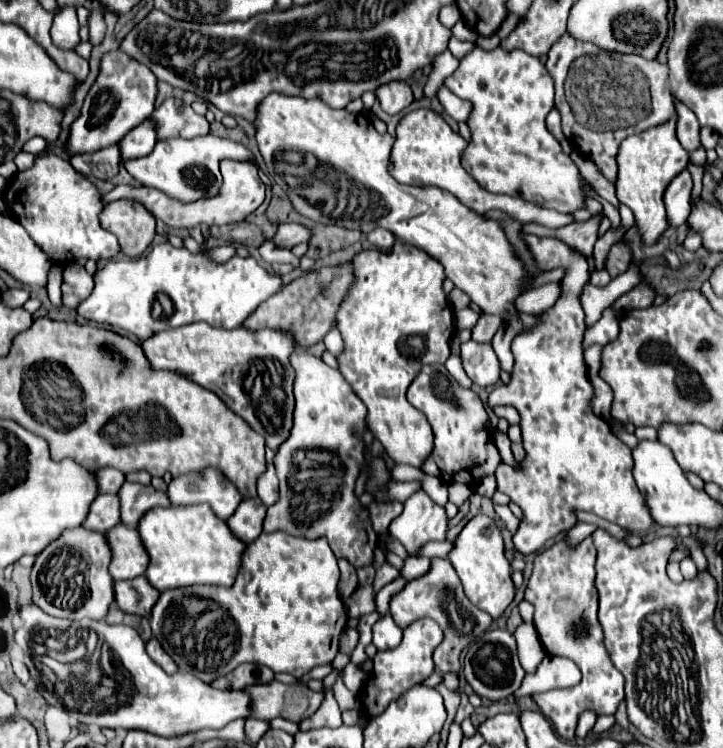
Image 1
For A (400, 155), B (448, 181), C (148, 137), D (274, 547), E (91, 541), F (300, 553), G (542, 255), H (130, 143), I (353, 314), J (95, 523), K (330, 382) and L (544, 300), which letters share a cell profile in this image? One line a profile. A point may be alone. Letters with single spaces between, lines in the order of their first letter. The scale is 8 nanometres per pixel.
A B
C H
D F
E
G
I
J
K
L

